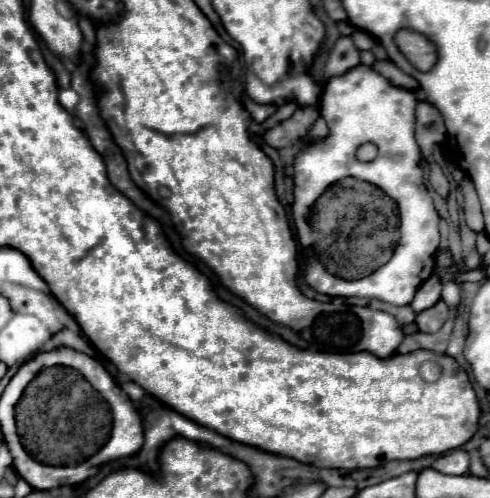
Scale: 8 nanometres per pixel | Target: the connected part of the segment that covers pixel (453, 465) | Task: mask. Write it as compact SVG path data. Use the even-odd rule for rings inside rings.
M456 449L456 451L452 451L452 453L446 455L446 457L438 457L438 459L432 463L432 467L434 467L436 471L448 473L448 475L466 475L466 473L468 473L468 461L470 461L468 453Z

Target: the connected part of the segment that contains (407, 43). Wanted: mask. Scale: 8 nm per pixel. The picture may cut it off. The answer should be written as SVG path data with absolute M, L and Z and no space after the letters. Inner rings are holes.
M400 29L396 33L394 41L398 43L398 47L406 55L406 59L416 65L416 69L428 71L434 67L438 53L436 53L436 45L426 35L410 31L410 29Z

